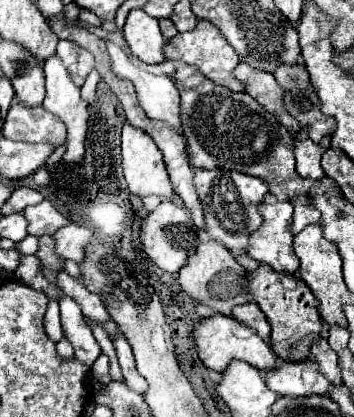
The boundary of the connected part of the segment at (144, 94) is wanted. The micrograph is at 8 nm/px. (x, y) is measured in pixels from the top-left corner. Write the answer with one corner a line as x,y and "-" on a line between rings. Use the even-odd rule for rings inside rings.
106,41
108,43
108,53
110,53
110,69
116,77
120,79
126,79
130,81
134,87
136,87
136,93
138,93
138,101
140,101
140,107
144,109
144,113
150,117
150,119
160,119
160,121
166,121
168,125
172,127
178,127
180,129
180,95
178,95
178,89
174,85
174,81
170,77
164,77
164,75
152,75
148,73
146,69
142,69
140,65
134,65
130,53
124,49
124,47
118,47
114,45
112,41

